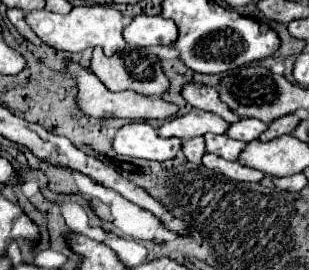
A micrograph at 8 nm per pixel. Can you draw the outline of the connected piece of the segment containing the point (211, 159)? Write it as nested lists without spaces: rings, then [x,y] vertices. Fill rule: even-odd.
[[[212,153],[204,155],[202,165],[224,175],[224,177],[228,177],[228,179],[234,179],[234,181],[260,181],[264,177],[264,173],[260,173],[256,169],[244,167],[236,161],[224,161],[224,159],[220,159],[218,155],[212,155]]]

